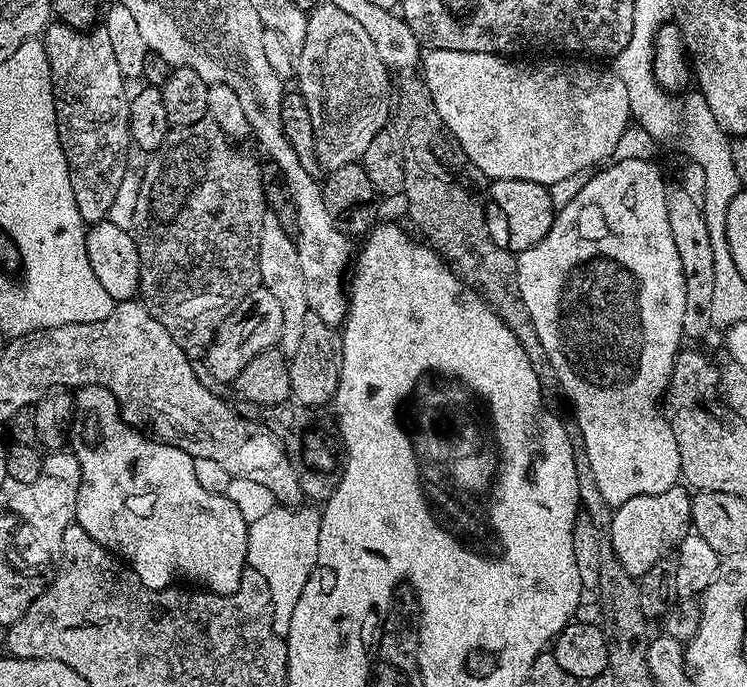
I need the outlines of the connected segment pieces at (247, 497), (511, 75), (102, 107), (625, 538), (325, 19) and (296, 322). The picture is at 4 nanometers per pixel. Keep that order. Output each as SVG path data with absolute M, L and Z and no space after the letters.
M210 458L194 460L194 474L198 483L205 490L226 493L230 502L238 506L242 518L246 518L248 541L246 554L247 567L258 570L262 578L270 586L270 602L274 618L274 634L287 637L290 626L290 614L294 614L294 606L298 602L298 594L302 594L302 586L310 578L318 558L318 534L320 518L317 509L305 506L274 506L274 498L266 486L258 486L258 482L250 482L246 478L233 478L226 470Z
M434 48L425 51L422 56L422 79L428 92L432 95L434 106L446 122L450 134L466 150L466 158L478 166L478 170L489 181L501 180L502 178L518 178L526 182L538 182L551 186L554 182L562 182L562 178L570 178L570 174L579 172L588 172L597 166L603 165L611 157L614 145L618 143L618 138L622 138L622 130L630 127L630 98L626 98L626 86L622 86L622 78L616 75L615 71L599 68L599 63L588 62L592 64L583 64L580 58L548 58L552 60L540 60L537 64L527 64L527 59L520 58L515 64L515 59L509 58L504 54L495 52L463 52L462 50L442 50Z
M60 21L49 23L44 31L42 43L50 62L52 93L55 95L56 125L59 144L66 155L70 186L73 187L74 200L83 223L93 225L107 219L110 207L118 192L122 178L128 171L123 160L131 147L129 134L129 102L126 94L126 79L121 74L115 59L111 41L103 26L93 27L89 32L72 28Z
M684 486L662 490L662 494L630 498L630 502L615 505L613 512L616 513L612 516L612 529L608 536L606 532L606 540L608 544L612 543L615 563L635 578L643 576L650 566L675 553L692 528L692 496Z
M331 2L319 4L308 12L306 38L295 61L294 72L297 77L300 75L298 91L306 102L312 132L316 135L316 159L321 165L325 164L325 169L331 170L357 163L366 154L366 146L370 146L374 134L385 131L390 120L390 70L382 62L382 58L378 58L374 41L360 23Z
M265 211L262 218L262 234L258 238L258 266L260 284L268 288L282 306L282 338L278 347L285 357L291 358L298 350L298 342L302 338L302 322L310 309L302 266L298 266L298 250L293 233L282 230L278 218L274 218L270 211Z

